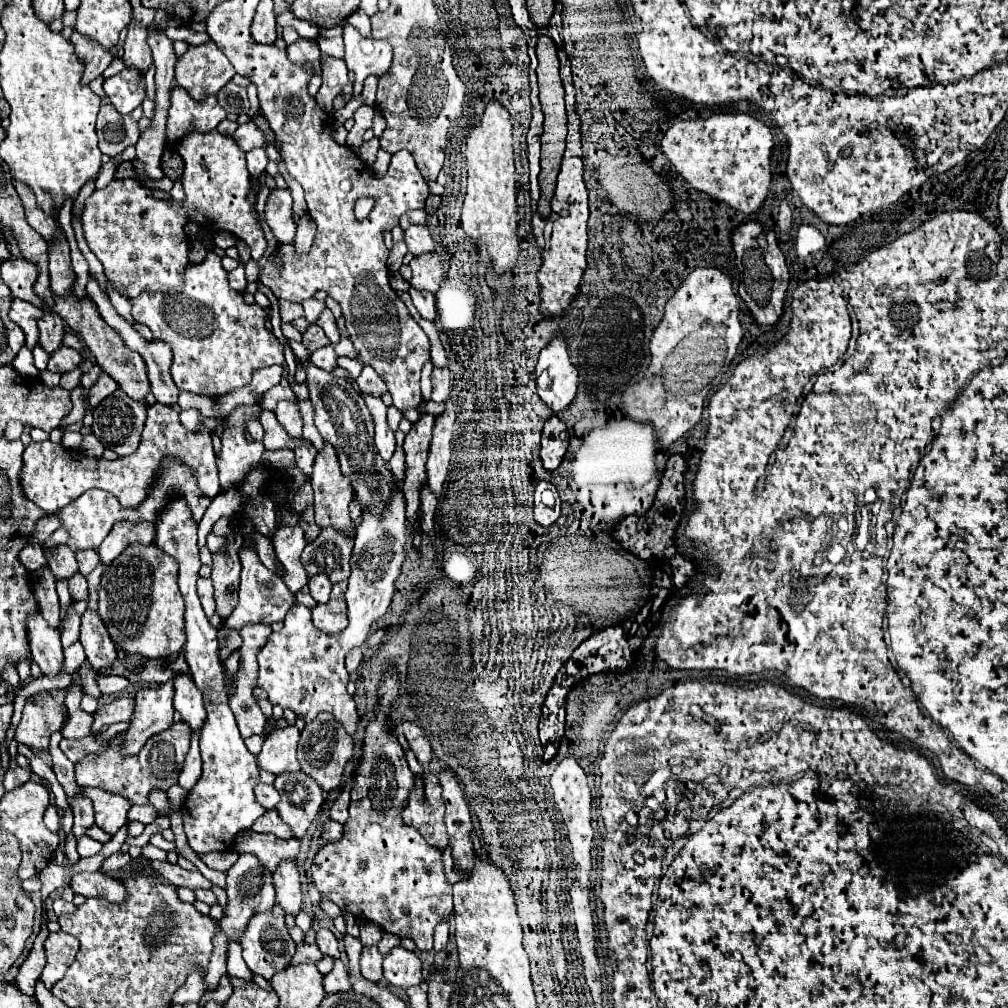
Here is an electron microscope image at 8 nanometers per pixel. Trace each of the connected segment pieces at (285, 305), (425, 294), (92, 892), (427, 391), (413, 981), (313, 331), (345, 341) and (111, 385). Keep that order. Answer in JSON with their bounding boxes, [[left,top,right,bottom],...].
[[279,301,303,323],[409,289,437,323],[69,871,125,903],[421,361,433,401],[383,945,421,989],[303,323,329,353],[334,337,357,359],[89,373,119,407]]

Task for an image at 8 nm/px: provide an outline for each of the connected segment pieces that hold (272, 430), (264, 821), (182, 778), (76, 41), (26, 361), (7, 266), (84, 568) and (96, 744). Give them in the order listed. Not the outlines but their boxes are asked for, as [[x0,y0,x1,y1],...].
[[259,411,311,449],[251,809,293,839],[179,733,201,789],[71,31,113,85],[13,345,39,377],[1,259,43,307],[77,549,99,577],[61,735,107,761]]

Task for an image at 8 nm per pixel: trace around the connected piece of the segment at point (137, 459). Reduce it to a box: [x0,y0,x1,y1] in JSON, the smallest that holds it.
[21,403,221,513]

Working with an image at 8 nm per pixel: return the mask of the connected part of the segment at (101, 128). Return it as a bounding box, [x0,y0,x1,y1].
[97,103,139,157]

